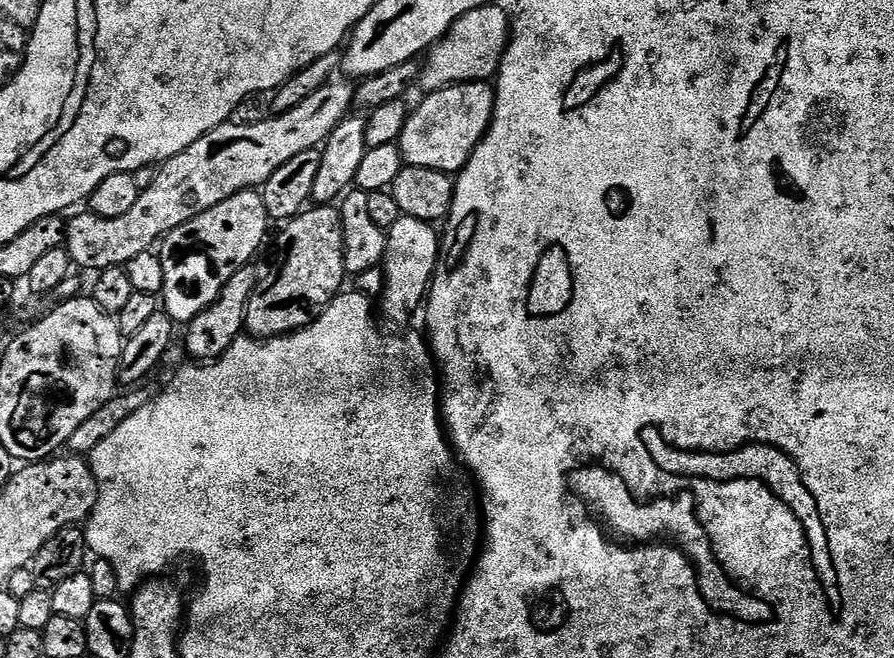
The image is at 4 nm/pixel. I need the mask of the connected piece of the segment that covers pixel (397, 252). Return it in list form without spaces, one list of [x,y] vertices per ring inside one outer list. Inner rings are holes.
[[[401,214],[398,222],[386,230],[388,245],[384,251],[382,267],[385,274],[383,295],[379,297],[378,308],[392,324],[408,324],[416,311],[421,311],[432,287],[436,265],[442,260],[442,236],[431,224],[422,218],[410,218]]]

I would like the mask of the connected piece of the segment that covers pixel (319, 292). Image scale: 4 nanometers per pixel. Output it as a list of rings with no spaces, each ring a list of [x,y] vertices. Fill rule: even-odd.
[[[309,207],[281,228],[276,257],[268,273],[259,277],[244,319],[247,335],[257,340],[272,340],[310,327],[345,287],[344,223],[339,207]]]

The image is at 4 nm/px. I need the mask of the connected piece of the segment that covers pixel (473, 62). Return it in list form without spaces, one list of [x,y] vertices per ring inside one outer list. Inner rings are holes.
[[[490,2],[470,14],[462,14],[444,38],[432,45],[422,64],[418,81],[425,93],[437,92],[451,84],[473,84],[475,80],[491,81],[499,73],[510,39],[510,12]]]

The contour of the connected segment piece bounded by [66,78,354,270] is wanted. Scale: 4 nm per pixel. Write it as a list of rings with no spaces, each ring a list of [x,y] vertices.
[[[340,78],[327,84],[322,90],[318,90],[318,94],[310,94],[306,102],[294,106],[294,110],[273,115],[273,120],[260,120],[257,124],[220,124],[202,138],[198,138],[198,142],[186,146],[182,154],[163,161],[159,165],[158,178],[154,178],[150,190],[140,193],[138,202],[134,202],[134,207],[127,214],[122,214],[118,218],[102,218],[95,216],[91,210],[84,210],[81,216],[71,217],[68,220],[66,247],[73,265],[77,269],[96,268],[95,270],[127,266],[130,258],[153,251],[168,233],[198,218],[198,214],[218,206],[218,202],[226,202],[226,198],[239,192],[259,189],[268,181],[270,174],[274,174],[274,170],[278,170],[284,163],[290,162],[303,151],[319,149],[331,132],[353,111],[354,88],[347,83],[351,84],[347,79]]]

